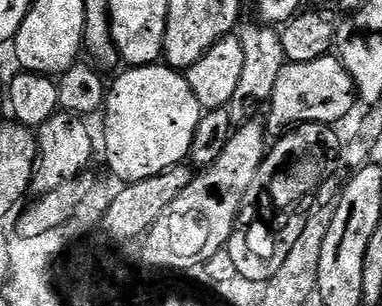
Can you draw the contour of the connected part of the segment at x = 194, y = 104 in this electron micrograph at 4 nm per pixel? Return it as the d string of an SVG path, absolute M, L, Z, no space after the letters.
M169 65L130 67L108 91L106 115L106 163L118 179L127 184L139 183L148 177L156 177L170 168L179 166L189 156L196 129L200 125L204 109L196 93L188 85L185 74Z

